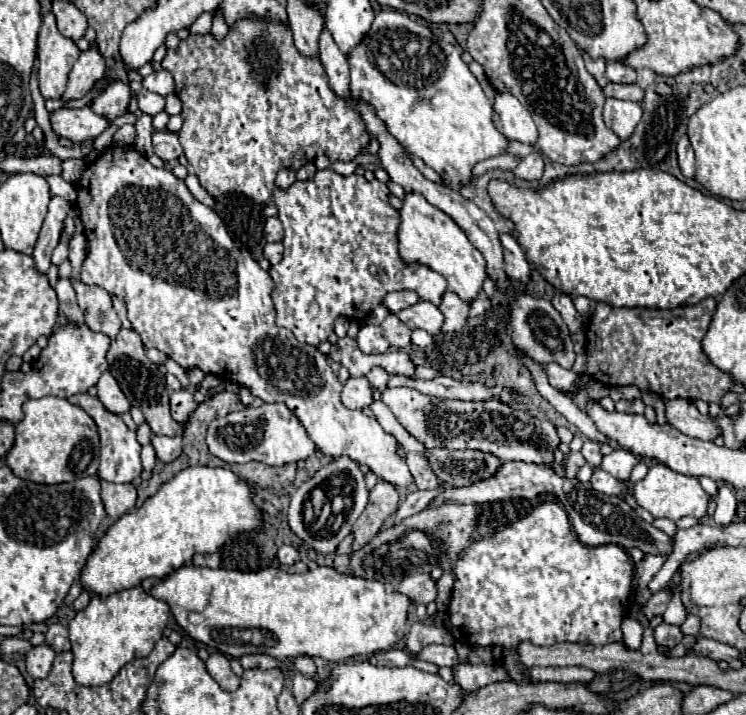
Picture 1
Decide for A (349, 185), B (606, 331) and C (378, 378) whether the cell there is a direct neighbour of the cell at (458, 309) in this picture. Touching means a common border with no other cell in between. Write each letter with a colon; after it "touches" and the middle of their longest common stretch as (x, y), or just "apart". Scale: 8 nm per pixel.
A: touches (441, 298)
B: apart
C: apart

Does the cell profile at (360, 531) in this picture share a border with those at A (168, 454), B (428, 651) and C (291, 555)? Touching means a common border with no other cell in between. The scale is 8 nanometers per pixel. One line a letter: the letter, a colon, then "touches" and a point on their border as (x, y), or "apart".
A: apart
B: apart
C: apart

